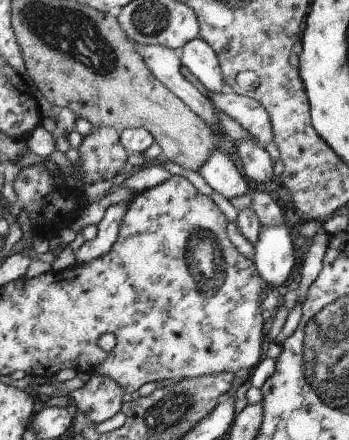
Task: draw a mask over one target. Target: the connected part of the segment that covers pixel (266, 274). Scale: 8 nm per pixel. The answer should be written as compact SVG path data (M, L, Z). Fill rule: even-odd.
M281 223L262 227L255 243L253 260L261 279L269 288L289 283L289 275L295 267L295 249L291 229Z

